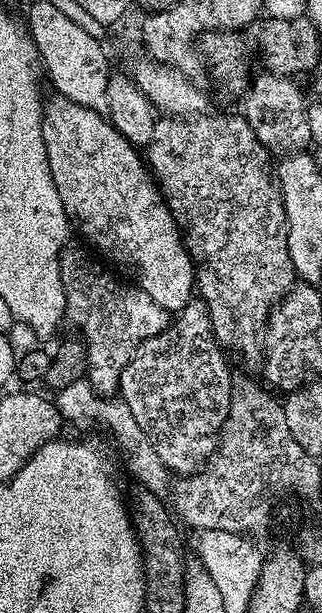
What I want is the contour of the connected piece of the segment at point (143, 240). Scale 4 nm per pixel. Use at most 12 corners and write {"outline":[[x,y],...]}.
{"outline":[[43,109],[70,223],[166,311],[195,293],[142,151],[104,113]]}

